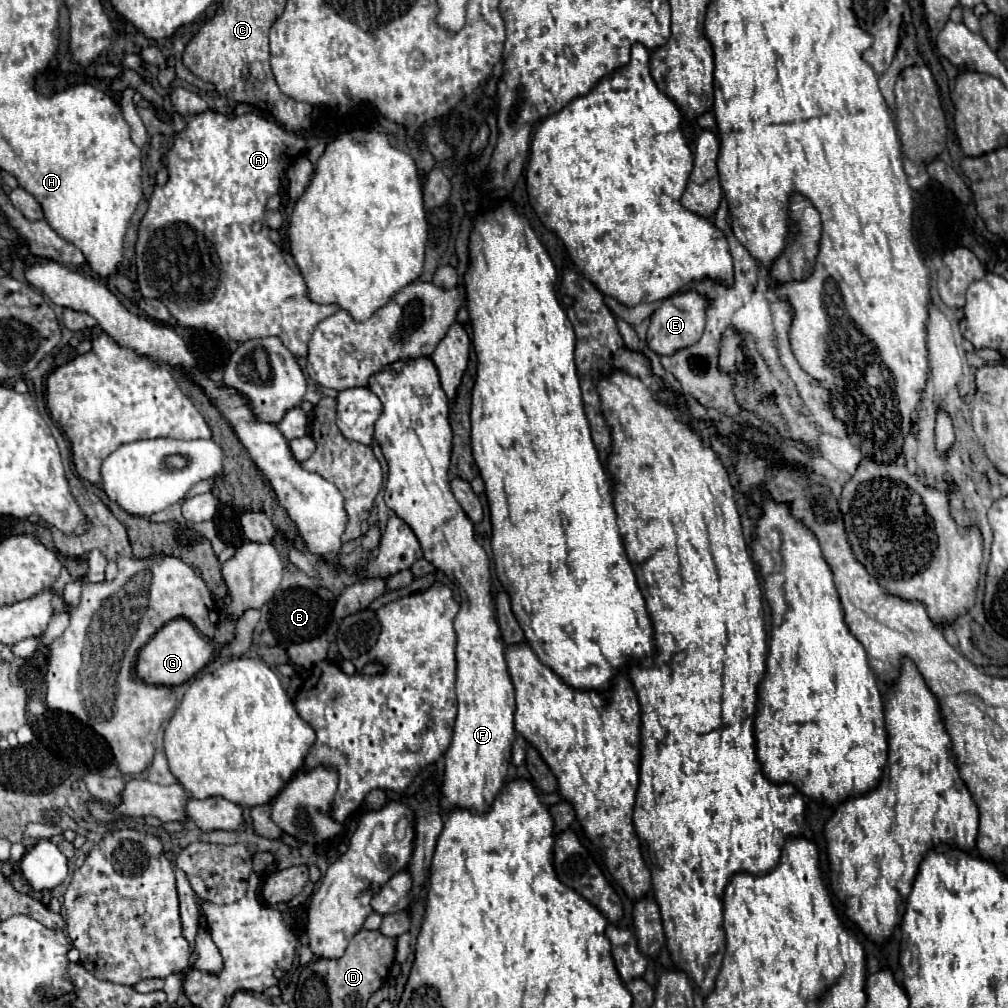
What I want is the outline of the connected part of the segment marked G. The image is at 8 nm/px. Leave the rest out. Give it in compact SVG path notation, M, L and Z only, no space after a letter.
M186 618L172 620L164 624L154 638L140 650L136 660L136 676L148 684L164 684L164 686L178 686L190 680L196 672L200 672L210 658L214 656L216 648L210 640L206 640Z

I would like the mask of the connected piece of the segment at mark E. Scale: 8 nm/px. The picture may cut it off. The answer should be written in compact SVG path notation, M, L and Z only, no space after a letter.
M688 290L682 294L674 294L662 302L662 306L652 314L652 322L648 328L648 346L656 354L674 354L680 348L692 346L700 340L706 324L706 310L708 310L708 298Z

